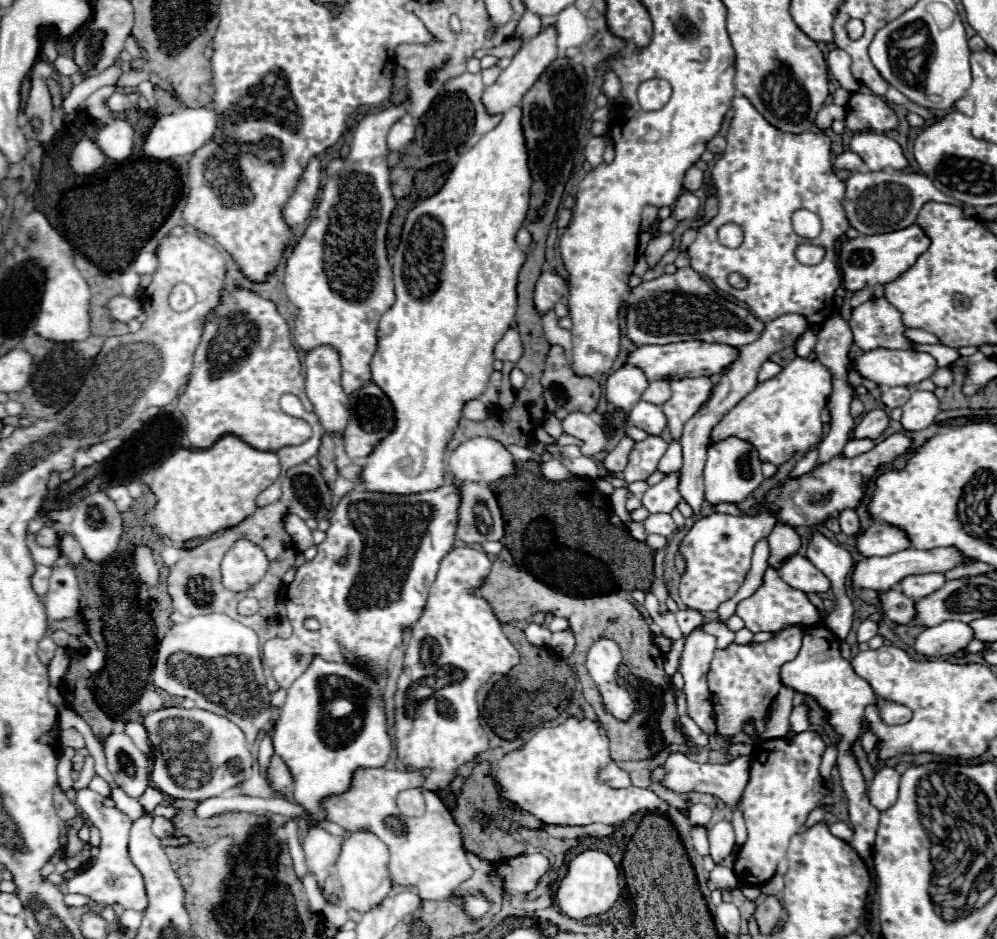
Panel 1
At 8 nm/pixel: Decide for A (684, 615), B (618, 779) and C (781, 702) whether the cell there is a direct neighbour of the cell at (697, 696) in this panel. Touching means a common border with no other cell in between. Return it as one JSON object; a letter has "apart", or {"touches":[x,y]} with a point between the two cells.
{"A":{"touches":[693,629]},"B":"apart","C":"apart"}

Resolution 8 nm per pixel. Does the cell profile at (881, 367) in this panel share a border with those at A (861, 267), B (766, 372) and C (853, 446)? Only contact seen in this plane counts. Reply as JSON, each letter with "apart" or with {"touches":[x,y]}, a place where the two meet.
{"A":"apart","B":"apart","C":"apart"}

